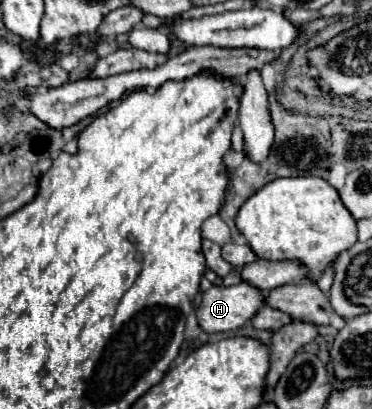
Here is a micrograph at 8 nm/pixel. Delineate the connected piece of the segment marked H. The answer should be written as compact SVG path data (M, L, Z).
M241 282L237 286L225 288L225 286L211 286L207 292L201 292L201 298L195 306L195 316L197 316L197 324L201 330L205 330L207 334L213 332L229 332L229 330L237 330L241 328L261 306L263 306L263 294L247 284Z

